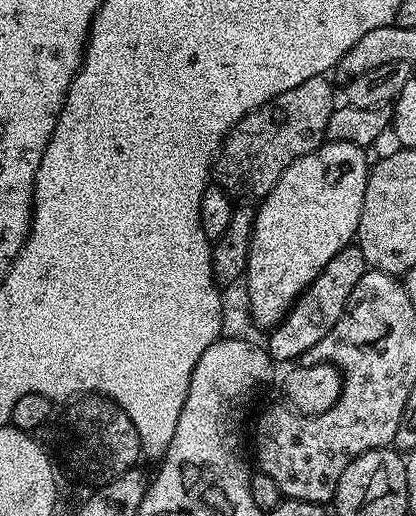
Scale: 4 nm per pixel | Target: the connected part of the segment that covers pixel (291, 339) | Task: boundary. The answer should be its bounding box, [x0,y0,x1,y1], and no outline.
[265,245,368,363]

